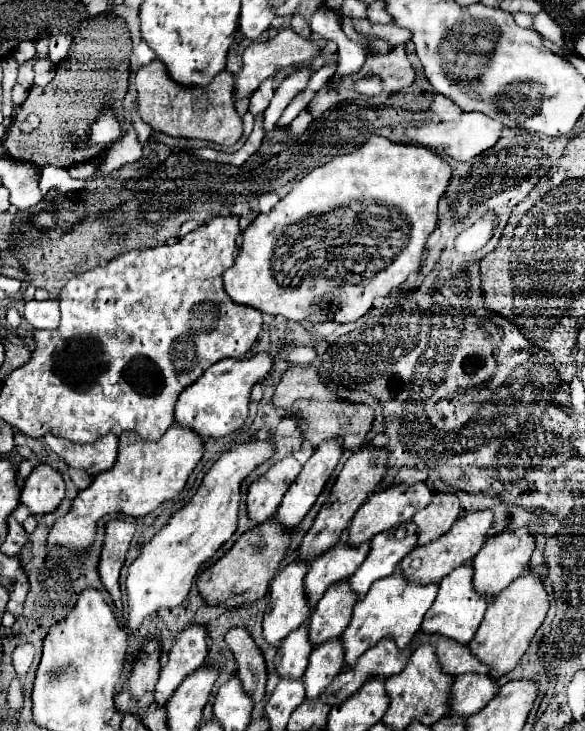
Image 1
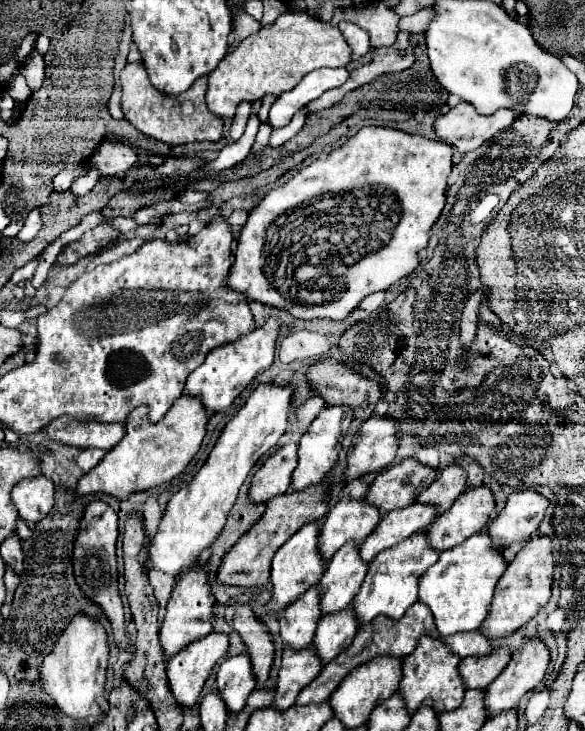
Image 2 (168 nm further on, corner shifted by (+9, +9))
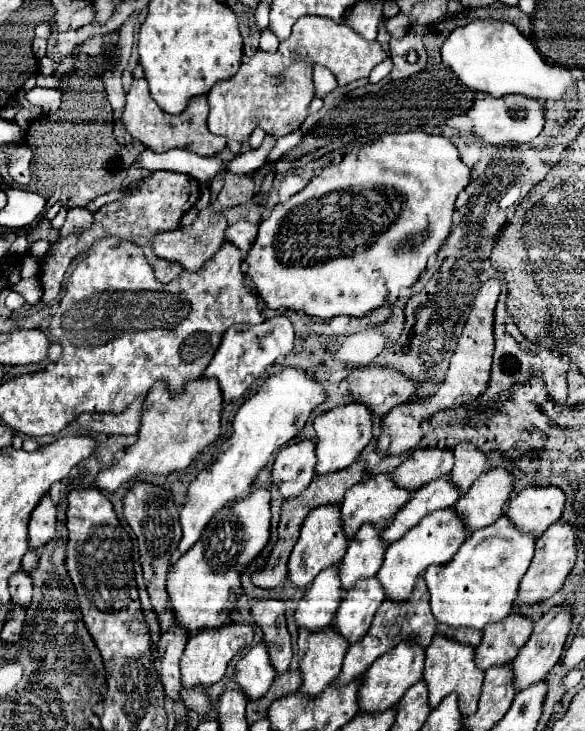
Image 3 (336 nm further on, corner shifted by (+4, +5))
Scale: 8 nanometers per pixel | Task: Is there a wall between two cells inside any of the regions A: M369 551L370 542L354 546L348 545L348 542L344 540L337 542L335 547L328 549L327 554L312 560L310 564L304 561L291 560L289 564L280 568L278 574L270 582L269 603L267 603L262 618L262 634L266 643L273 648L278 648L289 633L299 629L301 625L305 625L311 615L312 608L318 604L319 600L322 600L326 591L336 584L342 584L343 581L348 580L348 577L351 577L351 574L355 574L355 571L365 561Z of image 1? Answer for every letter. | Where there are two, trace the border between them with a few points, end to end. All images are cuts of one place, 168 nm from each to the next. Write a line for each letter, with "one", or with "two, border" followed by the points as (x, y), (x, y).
A: two, border (309, 564), (303, 575), (302, 587), (304, 598), (311, 608)

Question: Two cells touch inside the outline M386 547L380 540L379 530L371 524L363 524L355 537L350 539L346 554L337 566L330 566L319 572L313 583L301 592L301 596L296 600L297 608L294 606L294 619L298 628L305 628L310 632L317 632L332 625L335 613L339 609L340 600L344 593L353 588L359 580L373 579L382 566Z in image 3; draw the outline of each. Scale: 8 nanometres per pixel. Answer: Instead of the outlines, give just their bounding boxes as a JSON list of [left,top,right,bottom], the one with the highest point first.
[[337,524,385,593],[293,566,343,632]]

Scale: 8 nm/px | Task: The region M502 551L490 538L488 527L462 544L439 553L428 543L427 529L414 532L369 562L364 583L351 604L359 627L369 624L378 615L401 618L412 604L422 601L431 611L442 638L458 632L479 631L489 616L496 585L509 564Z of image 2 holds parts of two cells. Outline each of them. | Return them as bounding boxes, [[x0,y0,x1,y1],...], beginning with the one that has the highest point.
[[418,527,509,638],[351,529,439,627]]

